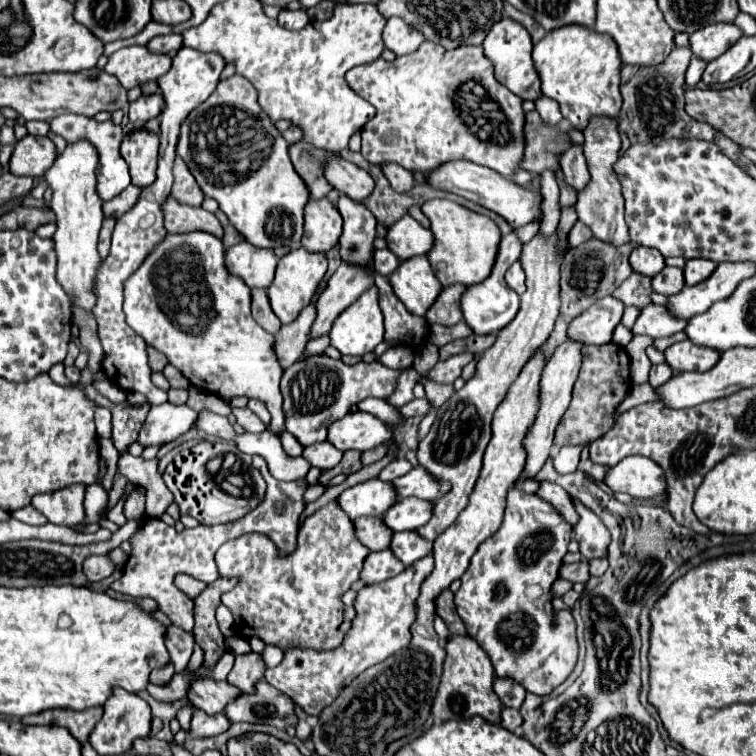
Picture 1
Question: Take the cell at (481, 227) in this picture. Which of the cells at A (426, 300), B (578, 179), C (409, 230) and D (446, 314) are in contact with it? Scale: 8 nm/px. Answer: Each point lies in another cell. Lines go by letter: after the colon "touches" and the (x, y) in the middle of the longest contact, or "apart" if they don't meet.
A: touches (433, 271)
B: apart
C: touches (433, 240)
D: touches (456, 283)

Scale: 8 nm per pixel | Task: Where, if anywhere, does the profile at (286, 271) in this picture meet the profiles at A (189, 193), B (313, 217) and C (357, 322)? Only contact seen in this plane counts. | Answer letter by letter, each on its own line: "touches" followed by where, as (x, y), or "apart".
A: apart
B: touches (311, 251)
C: apart

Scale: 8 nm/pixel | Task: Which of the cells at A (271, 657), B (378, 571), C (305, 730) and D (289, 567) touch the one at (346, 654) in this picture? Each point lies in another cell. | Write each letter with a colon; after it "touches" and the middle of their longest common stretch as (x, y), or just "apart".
A: touches (278, 663)
B: touches (387, 579)
C: touches (303, 710)
D: touches (316, 649)

